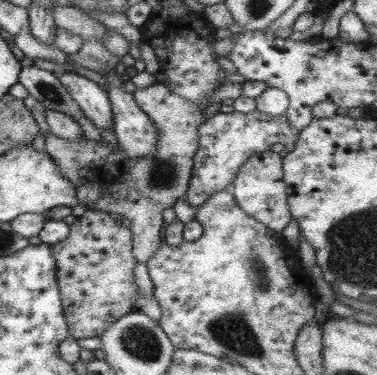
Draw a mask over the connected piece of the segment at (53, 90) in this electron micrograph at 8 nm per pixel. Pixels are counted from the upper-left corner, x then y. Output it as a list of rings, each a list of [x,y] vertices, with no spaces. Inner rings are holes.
[[[32,64],[19,71],[17,82],[27,90],[31,98],[40,102],[45,109],[56,110],[72,118],[79,125],[85,139],[101,141],[99,130],[70,97],[70,94],[58,81],[57,75]]]

